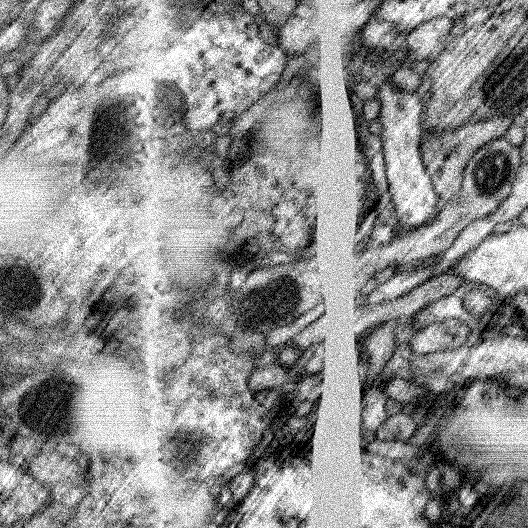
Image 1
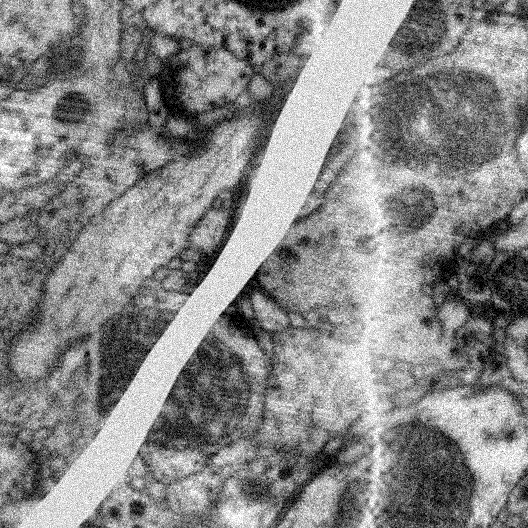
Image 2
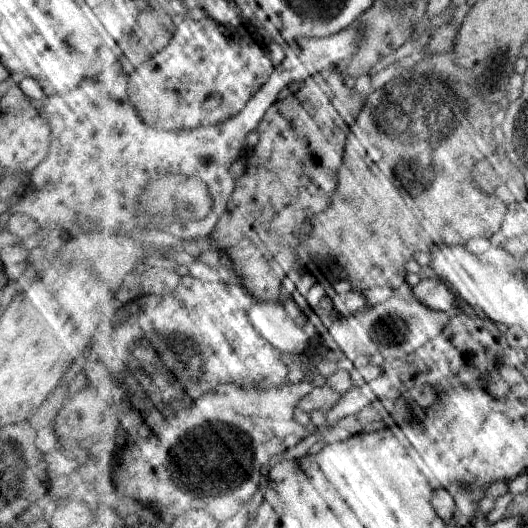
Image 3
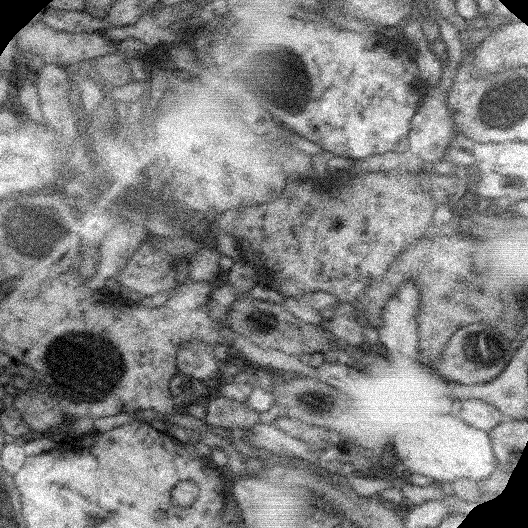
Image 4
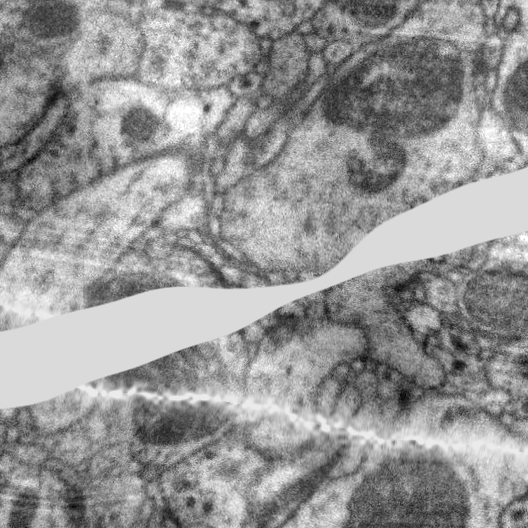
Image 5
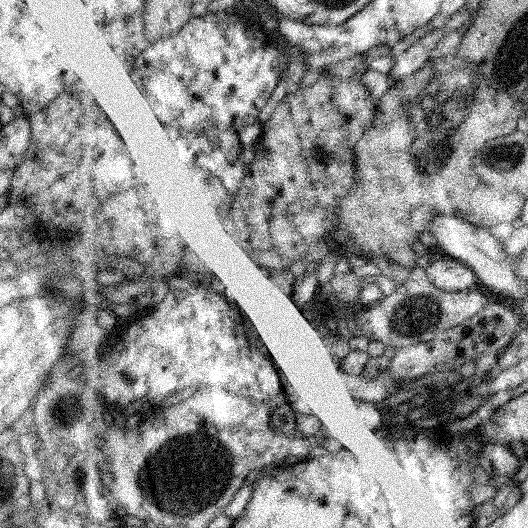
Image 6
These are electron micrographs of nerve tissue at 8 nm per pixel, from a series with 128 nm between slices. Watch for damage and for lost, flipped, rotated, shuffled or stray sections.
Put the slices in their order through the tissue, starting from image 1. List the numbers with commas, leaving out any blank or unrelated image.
1, 4, 6, 3, 5, 2

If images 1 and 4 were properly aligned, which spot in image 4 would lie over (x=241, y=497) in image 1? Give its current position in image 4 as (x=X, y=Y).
(x=94, y=440)

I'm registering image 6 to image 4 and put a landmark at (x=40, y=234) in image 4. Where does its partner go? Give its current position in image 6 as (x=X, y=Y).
(x=68, y=405)

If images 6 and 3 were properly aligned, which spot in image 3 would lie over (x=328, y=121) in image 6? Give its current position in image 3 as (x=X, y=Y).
(x=319, y=127)

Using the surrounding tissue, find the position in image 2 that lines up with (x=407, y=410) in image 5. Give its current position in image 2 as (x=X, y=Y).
(x=437, y=397)

